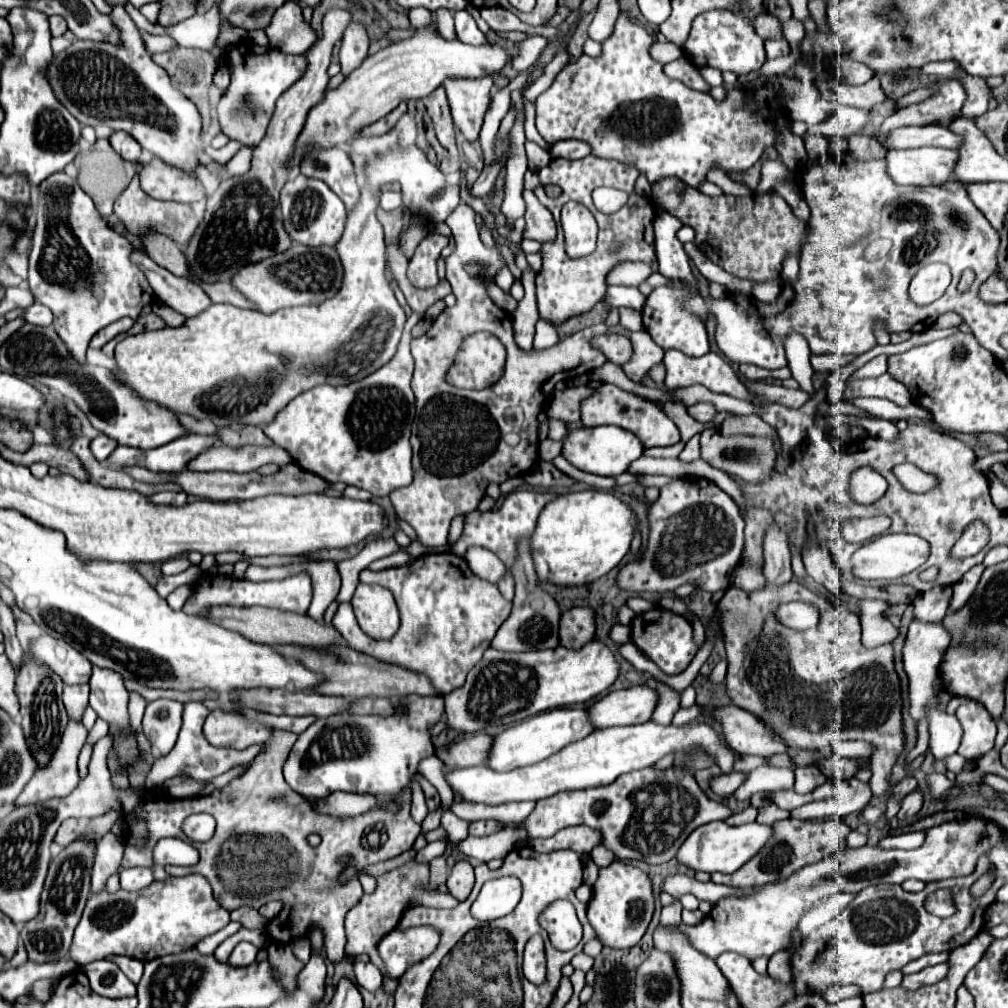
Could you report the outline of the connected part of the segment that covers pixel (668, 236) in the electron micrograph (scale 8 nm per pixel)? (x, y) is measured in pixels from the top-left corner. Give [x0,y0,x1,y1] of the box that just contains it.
[654,213,696,287]

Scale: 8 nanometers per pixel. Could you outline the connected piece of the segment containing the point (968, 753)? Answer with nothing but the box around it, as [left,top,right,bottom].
[956,701,997,761]

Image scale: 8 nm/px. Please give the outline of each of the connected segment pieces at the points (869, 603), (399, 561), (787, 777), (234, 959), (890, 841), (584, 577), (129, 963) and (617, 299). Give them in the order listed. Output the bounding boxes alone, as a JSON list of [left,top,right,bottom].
[[860,599,898,647],[370,551,414,571],[736,767,794,799],[228,941,258,967],[878,831,926,849],[530,489,636,587],[106,957,144,985],[606,287,646,311]]

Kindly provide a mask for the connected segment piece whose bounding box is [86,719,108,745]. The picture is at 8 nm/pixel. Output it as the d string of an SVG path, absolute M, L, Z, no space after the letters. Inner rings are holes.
M98 719L96 721L96 725L90 729L90 733L88 733L88 739L86 739L86 743L90 743L90 745L94 745L98 739L102 739L104 735L108 733L108 725L102 721L102 719Z

